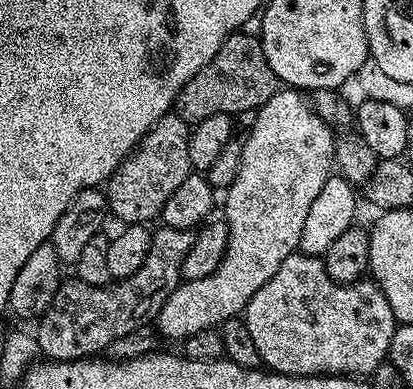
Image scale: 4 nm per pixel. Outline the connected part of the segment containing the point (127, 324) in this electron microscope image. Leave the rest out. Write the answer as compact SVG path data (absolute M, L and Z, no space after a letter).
M158 226L158 231L152 232L153 240L151 249L147 253L147 261L139 265L131 277L110 281L104 287L87 285L82 279L76 277L66 278L59 285L55 297L48 307L41 312L35 338L37 350L46 360L58 363L69 363L72 359L88 359L100 356L108 352L111 341L119 341L119 337L127 337L127 333L137 331L146 326L163 309L167 297L176 289L178 283L182 282L181 270L183 269L183 257L187 257L187 249L193 244L193 231L180 231L170 227Z

